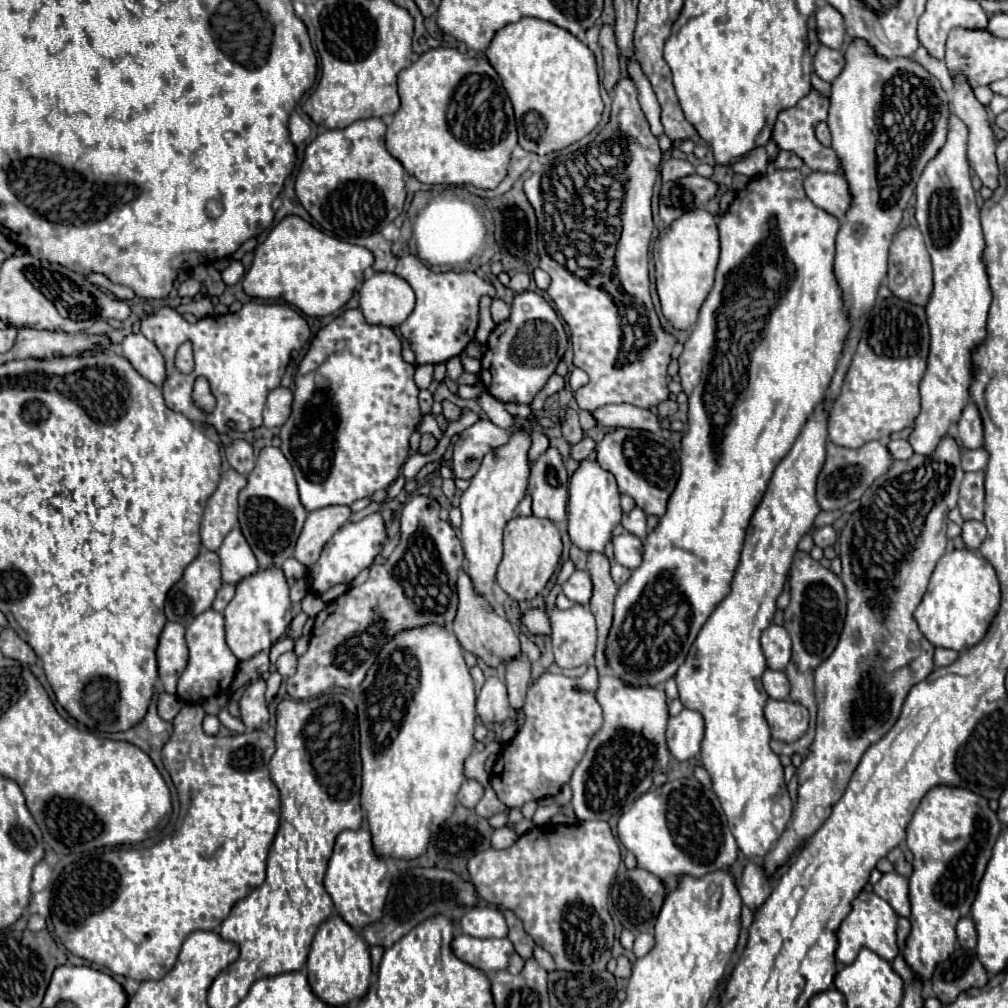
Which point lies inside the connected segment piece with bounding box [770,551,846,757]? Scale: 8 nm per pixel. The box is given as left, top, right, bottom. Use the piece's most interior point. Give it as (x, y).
(814, 590)

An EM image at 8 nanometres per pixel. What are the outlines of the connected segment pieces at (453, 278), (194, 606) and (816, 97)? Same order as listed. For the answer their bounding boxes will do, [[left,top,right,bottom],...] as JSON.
[[394,255,496,365],[166,551,222,627],[770,89,838,173]]

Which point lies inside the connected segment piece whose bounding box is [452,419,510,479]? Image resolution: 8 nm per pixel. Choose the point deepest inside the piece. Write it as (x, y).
(474, 443)

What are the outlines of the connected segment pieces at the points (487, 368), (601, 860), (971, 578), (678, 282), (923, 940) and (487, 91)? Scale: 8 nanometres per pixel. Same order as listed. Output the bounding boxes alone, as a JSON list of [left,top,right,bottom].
[[480,291,568,403],[468,821,620,973],[914,549,1000,651],[656,209,720,329],[904,785,1002,979],[386,47,518,189]]

